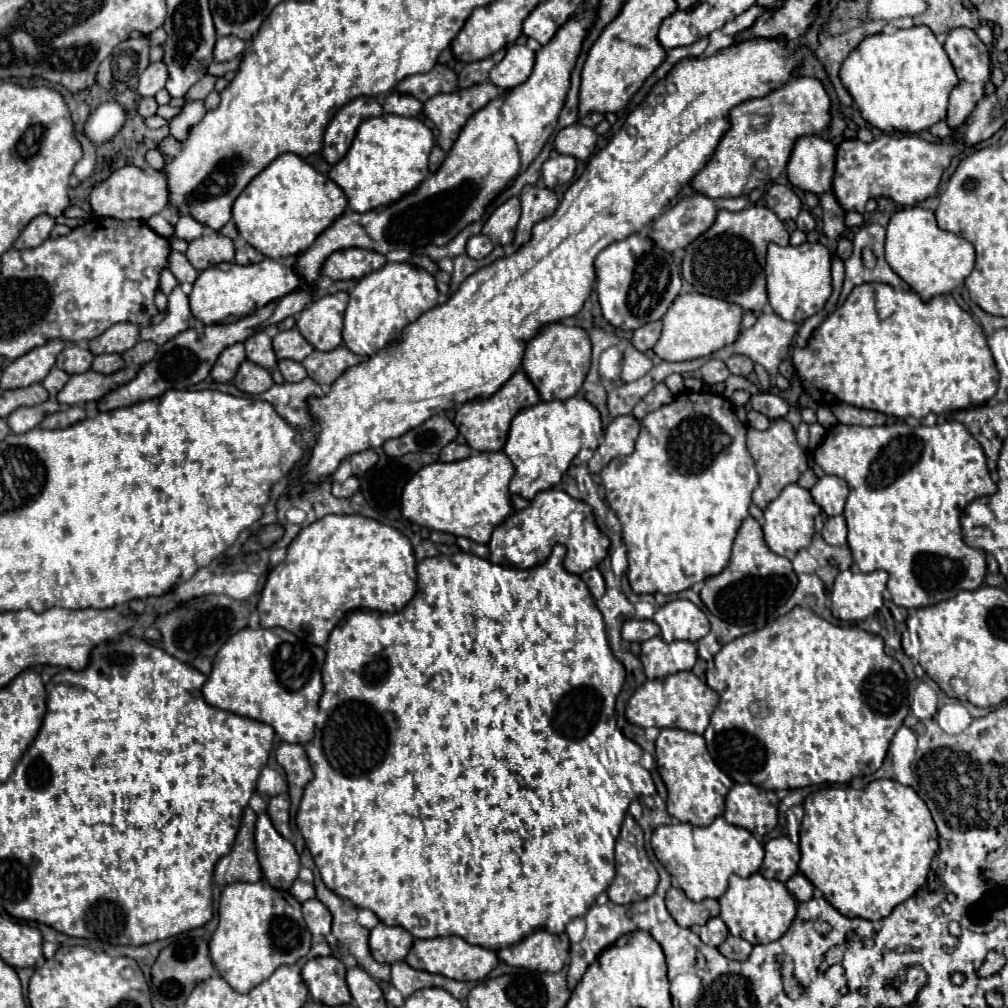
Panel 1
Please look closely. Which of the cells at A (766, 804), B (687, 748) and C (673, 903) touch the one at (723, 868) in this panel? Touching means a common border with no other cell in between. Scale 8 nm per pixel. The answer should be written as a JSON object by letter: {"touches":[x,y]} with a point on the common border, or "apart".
{"A":{"touches":[740,826]},"B":{"touches":[697,825]},"C":{"touches":[690,898]}}

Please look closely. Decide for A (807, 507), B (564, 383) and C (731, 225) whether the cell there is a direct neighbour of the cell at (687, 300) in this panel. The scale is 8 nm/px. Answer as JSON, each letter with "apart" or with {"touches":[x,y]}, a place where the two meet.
{"A":"apart","B":"apart","C":{"touches":[718,298]}}

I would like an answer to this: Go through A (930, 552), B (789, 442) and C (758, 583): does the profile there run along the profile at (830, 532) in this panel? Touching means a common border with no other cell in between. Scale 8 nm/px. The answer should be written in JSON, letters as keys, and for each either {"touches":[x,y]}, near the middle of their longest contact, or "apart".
{"A":{"touches":[846,528]},"B":"apart","C":"apart"}

